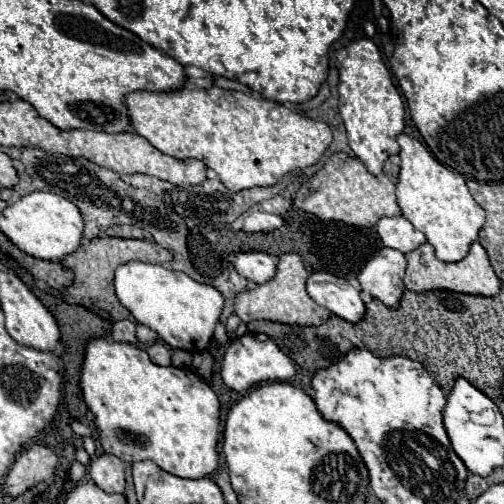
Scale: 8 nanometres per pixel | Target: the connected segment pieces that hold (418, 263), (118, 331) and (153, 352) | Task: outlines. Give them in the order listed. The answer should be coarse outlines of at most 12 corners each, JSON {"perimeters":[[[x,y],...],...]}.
{"perimeters":[[[475,241],[445,263],[429,243],[409,251],[409,291],[497,295],[501,281]],[[115,321],[111,337],[115,341],[137,343],[135,323]],[[163,343],[149,345],[147,353],[157,365],[171,365],[171,351]]]}

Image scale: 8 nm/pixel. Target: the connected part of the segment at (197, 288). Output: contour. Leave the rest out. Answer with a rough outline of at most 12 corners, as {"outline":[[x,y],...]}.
{"outline":[[141,261],[115,293],[165,345],[209,347],[223,309],[215,287]]}

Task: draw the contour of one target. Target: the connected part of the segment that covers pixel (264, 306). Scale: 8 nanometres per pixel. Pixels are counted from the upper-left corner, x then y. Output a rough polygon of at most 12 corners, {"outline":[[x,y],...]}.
{"outline":[[297,253],[279,257],[271,281],[241,291],[235,315],[323,325],[329,311],[305,291]]}

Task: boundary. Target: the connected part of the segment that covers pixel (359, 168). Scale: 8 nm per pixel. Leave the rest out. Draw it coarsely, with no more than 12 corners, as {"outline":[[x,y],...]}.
{"outline":[[333,153],[293,195],[325,221],[399,215],[399,157],[381,175]]}

